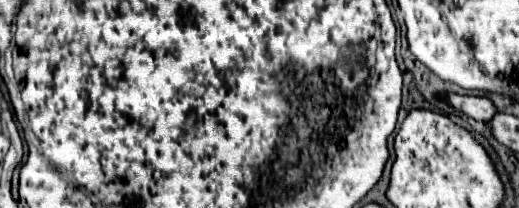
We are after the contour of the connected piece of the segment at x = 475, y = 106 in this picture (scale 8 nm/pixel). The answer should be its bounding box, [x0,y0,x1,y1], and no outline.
[446,94,498,122]

